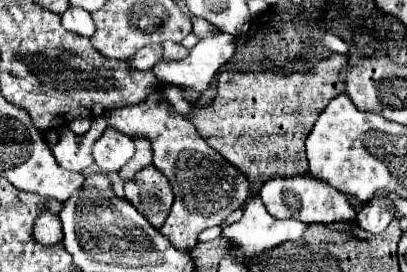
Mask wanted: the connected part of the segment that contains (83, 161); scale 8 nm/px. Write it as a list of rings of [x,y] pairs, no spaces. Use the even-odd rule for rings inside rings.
[[[104,118],[92,120],[90,130],[82,136],[76,136],[70,128],[60,128],[58,142],[52,148],[56,162],[66,170],[82,172],[92,164],[92,142],[96,142],[96,138],[100,138],[104,130],[106,130]]]

